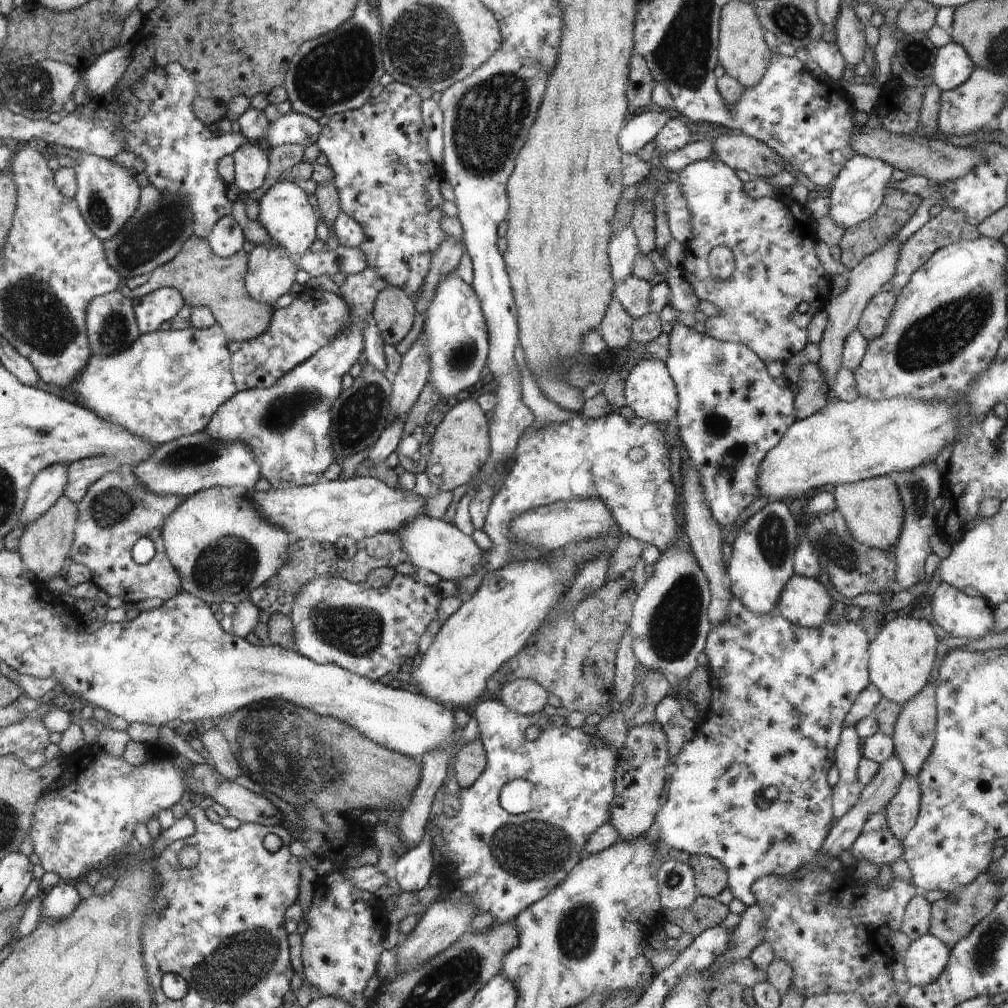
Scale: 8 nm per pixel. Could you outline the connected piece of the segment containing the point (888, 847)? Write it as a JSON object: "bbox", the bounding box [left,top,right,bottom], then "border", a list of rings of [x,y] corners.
{"bbox":[851,808,903,868],"border":[[[885,808],[868,815],[851,852],[857,862],[866,860],[878,868],[903,858],[902,842],[890,832]]]}

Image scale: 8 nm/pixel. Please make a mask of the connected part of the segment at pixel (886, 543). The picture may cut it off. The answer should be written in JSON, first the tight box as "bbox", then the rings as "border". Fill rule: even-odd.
{"bbox":[833,475,904,549],"border":[[[893,475],[836,485],[833,495],[837,509],[843,514],[849,531],[859,543],[879,549],[895,546],[902,530],[904,507]]]}

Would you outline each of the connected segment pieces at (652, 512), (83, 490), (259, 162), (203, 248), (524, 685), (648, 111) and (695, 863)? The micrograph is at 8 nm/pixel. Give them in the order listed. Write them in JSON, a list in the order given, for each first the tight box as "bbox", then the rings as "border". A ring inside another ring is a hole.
[{"bbox":[439,412,681,624],"border":[[[614,412],[597,419],[579,413],[561,423],[545,424],[539,430],[527,429],[520,439],[516,456],[509,467],[510,471],[506,474],[498,493],[493,496],[485,518],[483,531],[492,541],[492,549],[485,552],[484,555],[487,563],[484,568],[481,568],[480,573],[456,581],[460,586],[461,594],[458,597],[444,597],[442,606],[439,608],[440,622],[442,624],[446,622],[462,606],[462,596],[472,594],[478,588],[478,584],[486,572],[499,569],[514,560],[513,552],[516,551],[510,538],[510,526],[524,511],[531,511],[536,507],[560,501],[597,498],[610,509],[613,520],[617,522],[622,534],[629,535],[640,542],[648,542],[659,548],[661,553],[672,549],[679,542],[681,533],[674,515],[679,496],[671,469],[671,446],[666,442],[664,434],[665,432],[660,430],[657,424],[649,423],[640,417],[627,420],[624,416]],[[638,448],[642,448],[644,456],[642,456],[642,460],[640,458],[632,460],[630,452],[634,450],[634,456],[636,456],[636,452],[640,452]]]},{"bbox":[63,455,124,504],"border":[[[106,455],[77,460],[69,464],[68,482],[63,494],[77,504],[101,476],[124,468],[120,461]]]},{"bbox":[234,142,269,194],"border":[[[246,142],[238,151],[234,151],[235,184],[240,193],[248,194],[260,188],[269,171],[267,151],[250,142]]]},{"bbox":[127,234,276,342],"border":[[[192,234],[172,260],[155,268],[144,284],[127,290],[127,293],[134,299],[162,287],[172,287],[183,296],[186,305],[209,308],[230,342],[247,341],[258,338],[268,330],[276,308],[252,298],[246,287],[248,270],[250,256],[245,252],[236,252],[235,255],[226,258],[219,257],[212,250],[207,238]]]},{"bbox":[498,679,548,715],"border":[[[514,679],[502,686],[498,698],[510,710],[531,715],[546,706],[548,691],[534,679]]]},{"bbox":[618,107,676,155],"border":[[[657,107],[646,108],[634,115],[620,129],[618,135],[618,144],[623,154],[636,155],[640,150],[652,142],[659,130],[668,122],[672,115],[676,114],[672,111],[658,109]]]},{"bbox":[688,855,727,899],"border":[[[690,855],[688,863],[693,868],[700,894],[716,899],[727,887],[727,870],[719,860],[706,855]]]}]

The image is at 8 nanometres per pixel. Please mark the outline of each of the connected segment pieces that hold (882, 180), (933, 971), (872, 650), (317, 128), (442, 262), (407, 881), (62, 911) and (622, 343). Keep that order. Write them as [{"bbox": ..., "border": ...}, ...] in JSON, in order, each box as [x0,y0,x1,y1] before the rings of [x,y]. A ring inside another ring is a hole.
[{"bbox":[828,155,894,230],"border":[[[854,155],[833,180],[828,191],[830,208],[828,216],[845,230],[868,220],[880,208],[885,196],[885,188],[892,178],[894,167],[880,159]]]},{"bbox":[904,935,951,987],"border":[[[922,935],[911,941],[904,954],[907,982],[923,987],[933,983],[942,974],[951,950],[934,935]]]},{"bbox":[869,614,941,706],"border":[[[901,614],[884,624],[878,636],[869,644],[869,681],[878,688],[885,699],[904,706],[929,682],[930,672],[941,650],[932,620],[926,614]]]},{"bbox":[264,111,322,148],"border":[[[291,111],[280,116],[268,127],[264,148],[286,143],[298,143],[302,146],[316,144],[322,127],[316,119]]]},{"bbox":[415,236,465,314],"border":[[[448,236],[435,252],[435,258],[431,260],[431,270],[423,283],[421,292],[417,296],[415,309],[418,314],[425,314],[435,297],[439,282],[451,273],[456,272],[460,258],[464,254],[465,246],[458,240]]]},{"bbox":[391,835,434,892],"border":[[[426,835],[417,847],[398,858],[392,867],[391,875],[398,881],[402,892],[418,892],[428,886],[428,880],[434,873],[433,852],[433,840]]]},{"bbox":[41,880,80,921],"border":[[[61,880],[55,887],[43,892],[41,914],[52,921],[70,918],[79,907],[80,896],[72,882]]]},{"bbox":[597,298,633,349],"border":[[[612,298],[597,331],[608,347],[623,349],[632,341],[632,323],[633,318],[626,309],[618,300]]]}]

